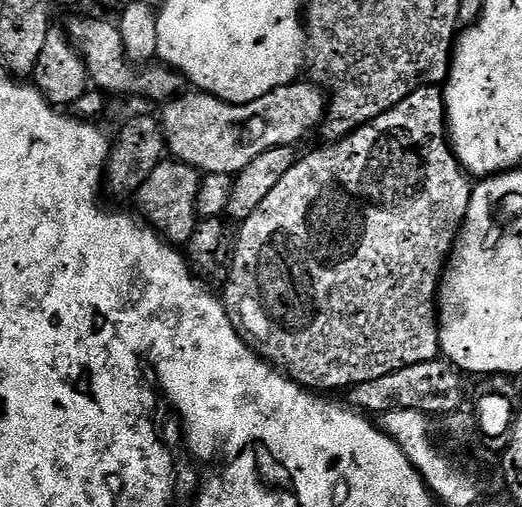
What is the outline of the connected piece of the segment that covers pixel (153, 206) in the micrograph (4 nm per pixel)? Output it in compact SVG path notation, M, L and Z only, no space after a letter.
M174 158L164 159L163 163L157 166L157 170L153 170L153 174L149 174L149 178L145 178L145 182L139 187L138 211L145 217L146 223L160 233L167 243L186 246L193 238L193 230L197 230L201 219L199 191L202 186L203 176L198 168L182 164Z

